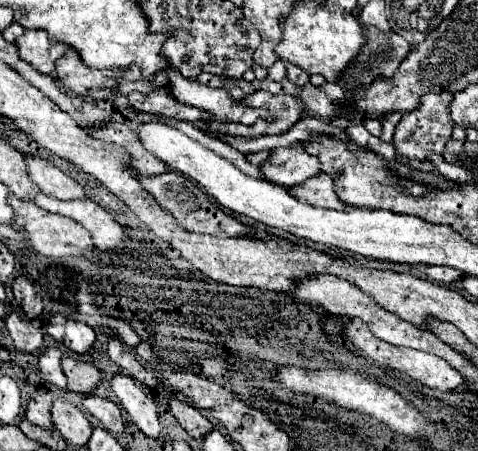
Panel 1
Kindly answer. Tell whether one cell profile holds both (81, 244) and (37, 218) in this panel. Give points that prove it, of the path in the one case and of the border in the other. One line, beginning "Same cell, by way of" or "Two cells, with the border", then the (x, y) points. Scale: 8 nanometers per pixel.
Same cell, by way of (61, 232)

